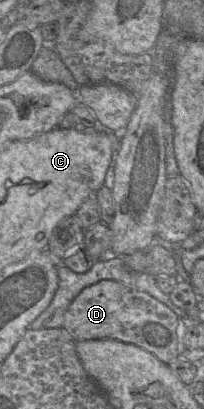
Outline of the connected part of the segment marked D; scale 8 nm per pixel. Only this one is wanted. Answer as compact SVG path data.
M101 280L84 288L69 305L62 328L74 341L118 340L138 346L166 364L179 357L181 318L150 294L114 280Z

